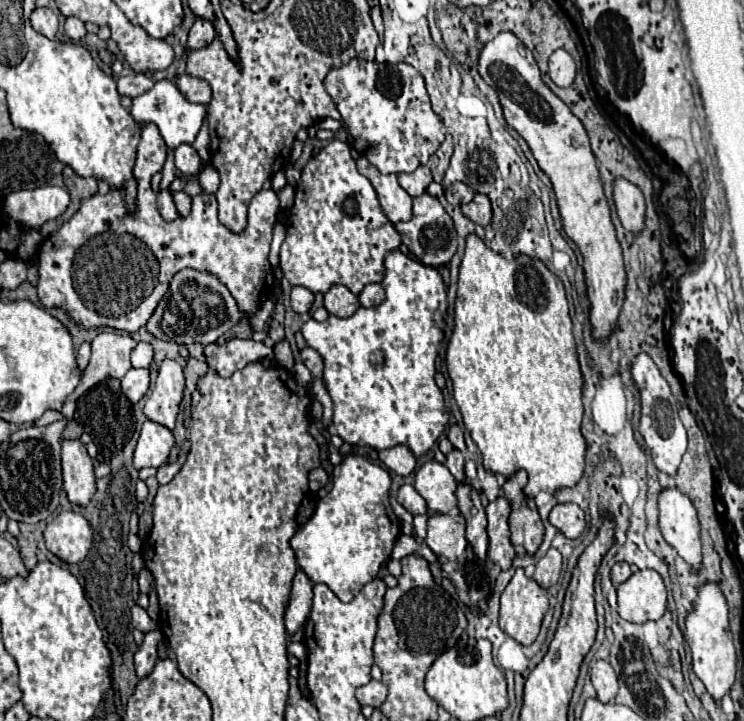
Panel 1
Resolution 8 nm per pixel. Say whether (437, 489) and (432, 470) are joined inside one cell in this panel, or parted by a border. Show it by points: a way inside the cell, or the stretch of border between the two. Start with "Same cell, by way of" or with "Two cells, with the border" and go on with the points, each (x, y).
Same cell, by way of (438, 478)

